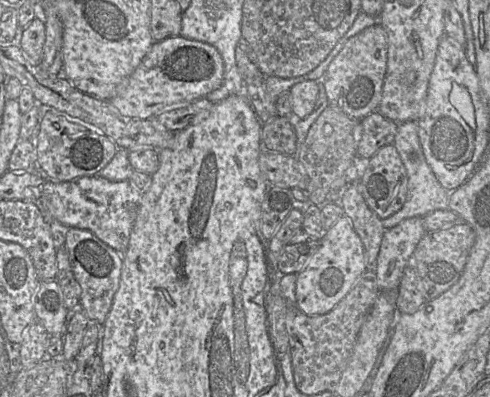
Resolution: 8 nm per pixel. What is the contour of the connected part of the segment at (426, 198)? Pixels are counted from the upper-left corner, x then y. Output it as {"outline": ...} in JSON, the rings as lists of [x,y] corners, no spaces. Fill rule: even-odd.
{"outline":[[[405,121],[398,123],[393,145],[396,148],[406,170],[407,194],[404,205],[398,212],[386,219],[381,219],[385,230],[398,225],[405,219],[412,217],[424,217],[433,211],[448,209],[449,195],[451,192],[447,191],[440,184],[425,159],[418,137],[417,122]]]}

